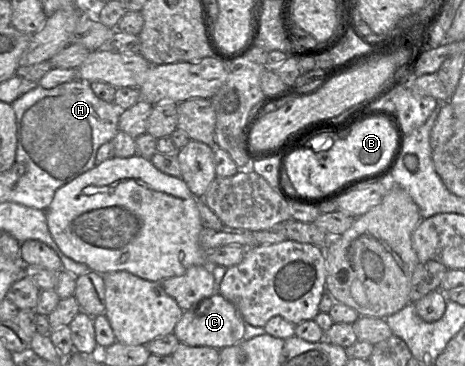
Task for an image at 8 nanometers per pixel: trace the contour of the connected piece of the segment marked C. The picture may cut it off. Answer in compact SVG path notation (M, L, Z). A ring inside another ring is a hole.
M219 292L203 301L198 309L183 312L173 331L178 341L191 347L207 346L217 350L241 342L244 338L246 322L237 307Z

